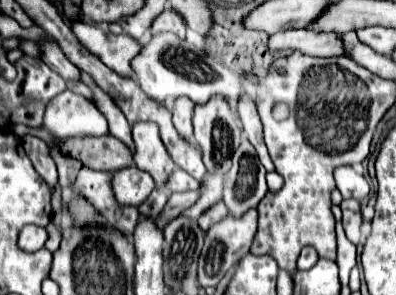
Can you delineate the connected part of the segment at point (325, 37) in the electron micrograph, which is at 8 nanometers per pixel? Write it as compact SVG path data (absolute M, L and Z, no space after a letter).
M310 27L280 31L278 35L270 37L270 49L298 49L312 57L332 57L332 55L346 55L342 51L342 43L338 43L340 33L326 33L326 31L310 31Z

